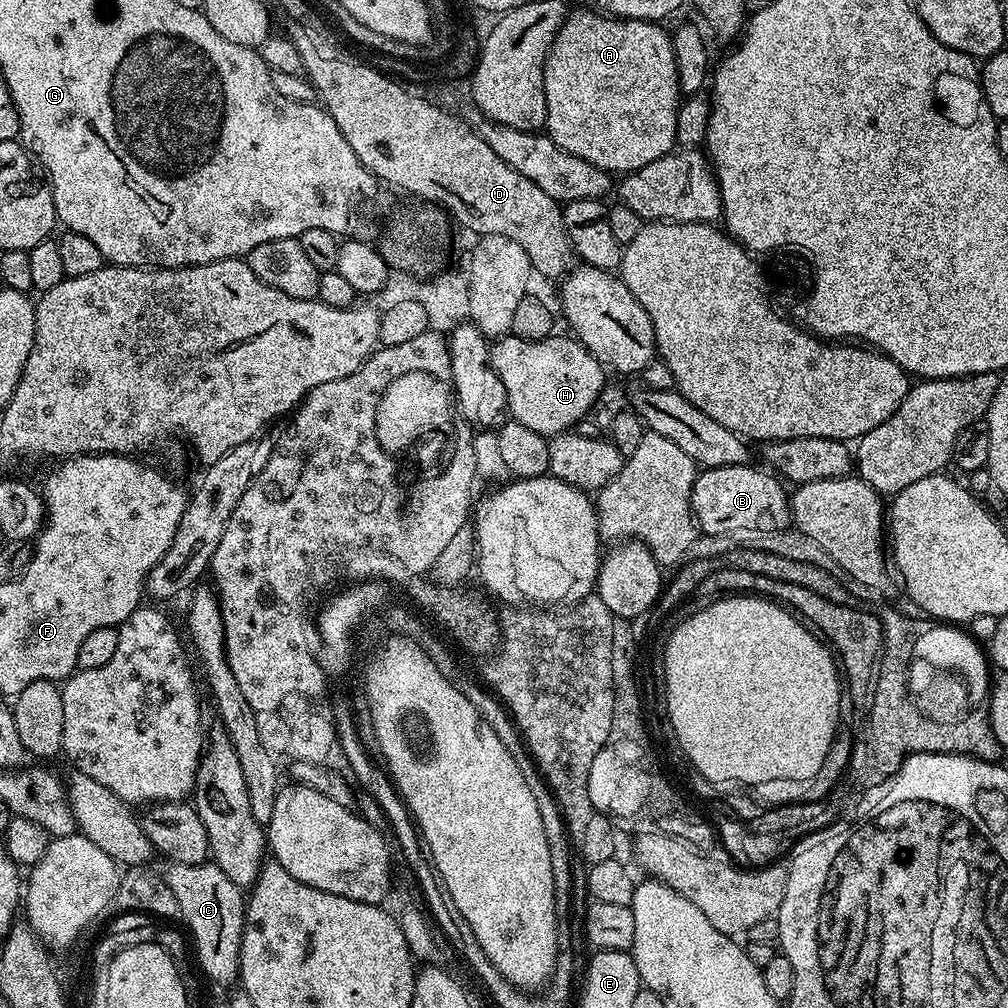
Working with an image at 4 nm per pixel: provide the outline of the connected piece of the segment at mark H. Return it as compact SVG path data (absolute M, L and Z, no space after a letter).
M553 334L546 340L502 336L491 345L490 359L496 377L506 386L508 416L547 438L575 429L604 392L604 365L568 334Z

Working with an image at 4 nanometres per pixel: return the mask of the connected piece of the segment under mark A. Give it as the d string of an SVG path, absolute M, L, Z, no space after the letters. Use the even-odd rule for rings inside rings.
M591 7L569 11L564 17L564 24L558 30L558 34L552 40L552 48L544 59L544 93L546 94L546 121L547 135L552 137L553 142L562 150L574 154L578 158L586 158L594 166L606 170L610 174L627 174L654 162L658 158L667 156L677 147L675 122L677 107L681 103L682 93L678 86L678 74L676 73L676 59L672 49L672 37L666 31L663 32L659 23L650 20L627 20L616 19L615 16L605 15Z

